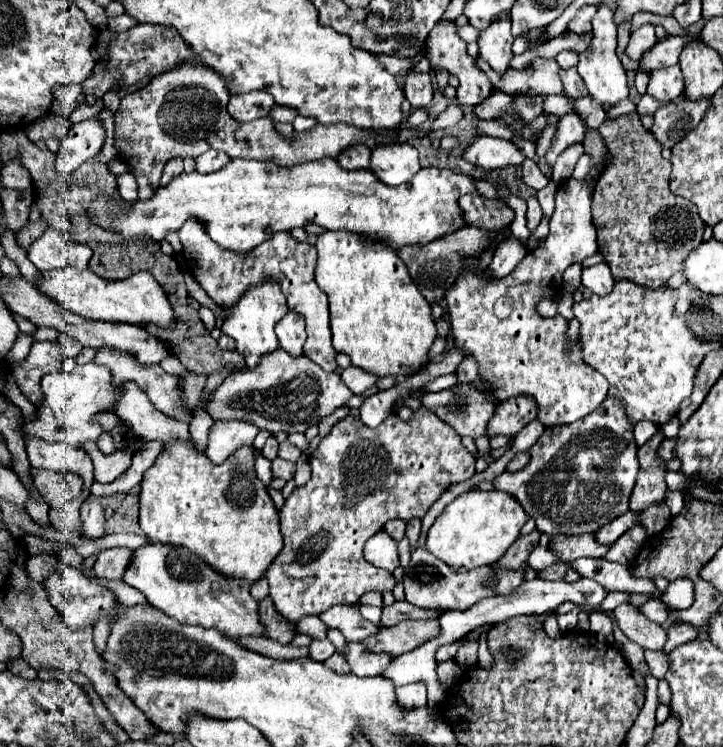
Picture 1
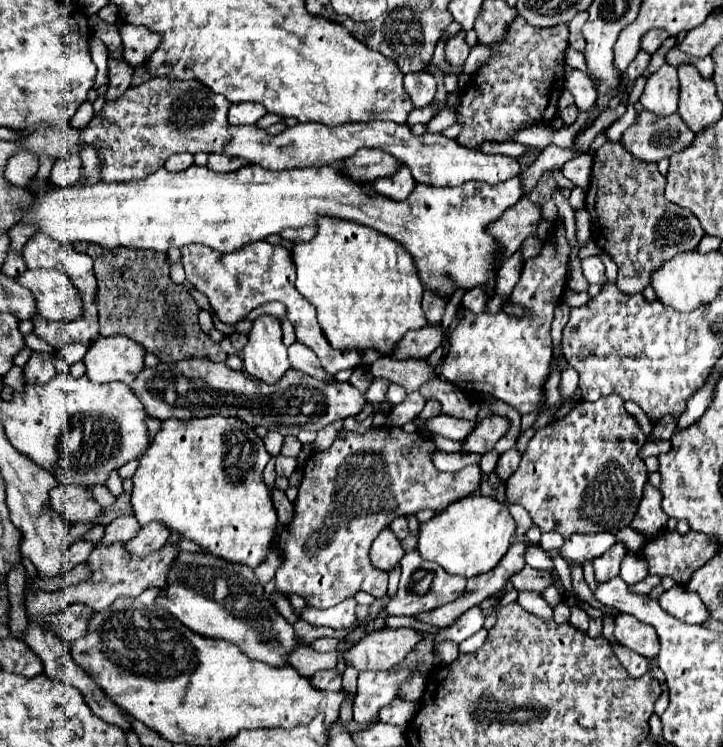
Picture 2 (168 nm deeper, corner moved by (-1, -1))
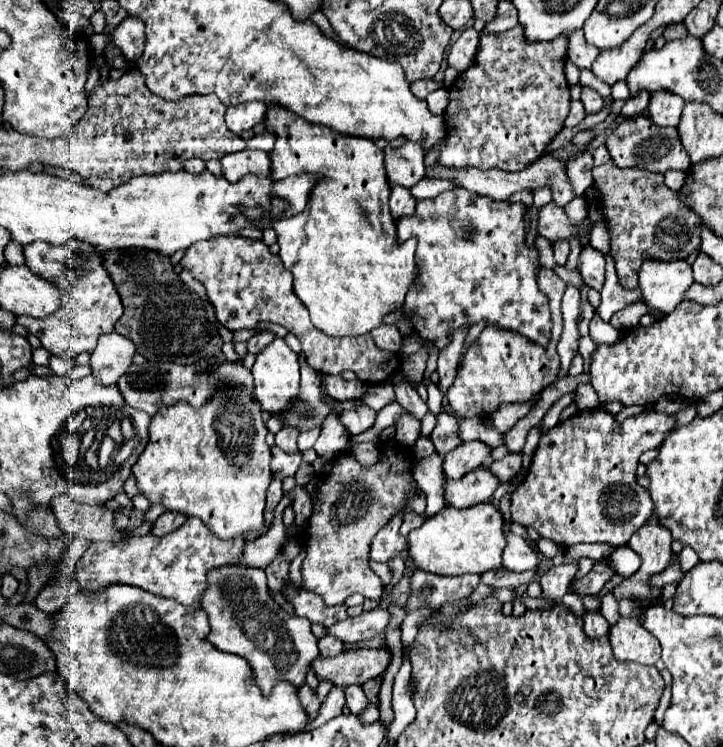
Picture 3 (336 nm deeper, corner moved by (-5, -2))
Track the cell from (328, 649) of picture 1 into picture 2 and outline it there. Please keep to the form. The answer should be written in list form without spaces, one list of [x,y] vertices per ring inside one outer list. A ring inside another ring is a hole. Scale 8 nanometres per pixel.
[[[321,637],[321,639],[315,639],[313,643],[311,643],[311,647],[315,649],[315,651],[319,651],[319,653],[327,653],[327,651],[333,651],[335,647],[337,647],[337,639],[333,639],[333,637]]]

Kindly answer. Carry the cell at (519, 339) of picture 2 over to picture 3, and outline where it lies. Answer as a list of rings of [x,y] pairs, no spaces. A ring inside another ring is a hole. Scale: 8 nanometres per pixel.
[[[547,268],[539,270],[537,282],[539,282],[539,290],[547,294],[549,308],[553,314],[551,342],[541,348],[535,346],[535,342],[527,342],[527,338],[519,338],[519,334],[511,334],[511,330],[495,330],[495,326],[487,326],[463,354],[457,378],[447,390],[447,402],[451,406],[449,410],[457,412],[457,416],[483,418],[491,414],[501,402],[527,402],[535,398],[545,386],[557,380],[557,372],[559,372],[557,342],[563,330],[563,316],[559,304],[561,304],[561,286],[565,292],[565,282],[561,282],[561,278]]]

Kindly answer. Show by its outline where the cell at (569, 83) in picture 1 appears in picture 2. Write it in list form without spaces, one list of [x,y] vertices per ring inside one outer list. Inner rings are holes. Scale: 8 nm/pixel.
[[[573,69],[565,77],[565,89],[569,89],[573,93],[575,105],[579,111],[589,111],[597,101],[597,91],[593,87],[593,81],[583,71]]]

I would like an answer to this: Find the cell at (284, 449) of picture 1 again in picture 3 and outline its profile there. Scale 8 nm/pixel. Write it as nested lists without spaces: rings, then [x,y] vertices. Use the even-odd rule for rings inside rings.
[[[281,428],[277,434],[275,434],[275,444],[283,450],[283,452],[287,452],[287,454],[295,454],[295,452],[299,452],[299,448],[297,448],[297,436],[299,436],[299,432],[295,430],[295,428]]]

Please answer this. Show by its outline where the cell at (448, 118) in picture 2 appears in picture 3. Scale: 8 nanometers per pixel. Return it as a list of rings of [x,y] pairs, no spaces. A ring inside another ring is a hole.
[[[405,142],[401,148],[385,146],[385,172],[391,186],[413,188],[425,176],[425,152],[419,142]]]

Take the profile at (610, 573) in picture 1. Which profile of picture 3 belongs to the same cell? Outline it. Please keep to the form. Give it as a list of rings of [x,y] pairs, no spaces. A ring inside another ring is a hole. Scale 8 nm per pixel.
[[[507,534],[507,546],[503,550],[503,566],[511,572],[535,570],[539,566],[539,554],[533,544],[515,534]]]

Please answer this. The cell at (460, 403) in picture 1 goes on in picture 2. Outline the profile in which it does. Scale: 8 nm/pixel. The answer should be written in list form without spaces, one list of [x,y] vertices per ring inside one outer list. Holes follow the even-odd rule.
[[[429,399],[427,403],[425,403],[425,409],[421,411],[421,415],[419,415],[419,419],[431,419],[431,417],[435,417],[435,415],[439,415],[441,413],[441,405],[439,405],[439,401],[435,401],[435,399]]]

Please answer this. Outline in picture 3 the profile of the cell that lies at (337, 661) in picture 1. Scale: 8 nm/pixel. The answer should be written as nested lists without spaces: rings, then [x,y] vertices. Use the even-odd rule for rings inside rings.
[[[303,684],[303,686],[299,688],[299,700],[301,700],[301,704],[305,706],[307,714],[311,714],[311,718],[315,718],[317,712],[319,712],[319,706],[321,706],[321,700],[319,700],[317,692],[313,692],[307,684]]]

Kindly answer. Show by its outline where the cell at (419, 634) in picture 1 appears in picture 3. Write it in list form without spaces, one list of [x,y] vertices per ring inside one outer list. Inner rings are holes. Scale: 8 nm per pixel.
[[[387,648],[377,650],[351,650],[333,658],[319,658],[313,668],[319,680],[331,680],[335,686],[365,684],[379,678],[391,664],[391,652]]]

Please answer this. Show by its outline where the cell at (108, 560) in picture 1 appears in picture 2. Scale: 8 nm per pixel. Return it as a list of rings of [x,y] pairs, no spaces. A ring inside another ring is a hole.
[[[157,521],[145,525],[135,539],[127,541],[127,551],[129,553],[135,553],[135,555],[147,555],[147,553],[153,553],[153,551],[159,551],[167,537],[169,537],[169,529]]]

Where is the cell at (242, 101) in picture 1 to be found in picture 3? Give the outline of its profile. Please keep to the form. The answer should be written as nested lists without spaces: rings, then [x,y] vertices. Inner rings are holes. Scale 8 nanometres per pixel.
[[[247,102],[247,104],[231,106],[231,108],[227,108],[227,114],[225,114],[227,128],[233,134],[241,134],[241,132],[253,128],[255,124],[263,122],[267,116],[267,110],[269,110],[269,106],[263,102]]]

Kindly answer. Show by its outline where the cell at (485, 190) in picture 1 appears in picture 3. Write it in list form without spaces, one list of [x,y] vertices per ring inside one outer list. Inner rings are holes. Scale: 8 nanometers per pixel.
[[[557,265],[554,272],[562,278],[566,284],[571,284],[580,290],[583,286],[581,275],[577,269],[569,271],[565,267]]]

